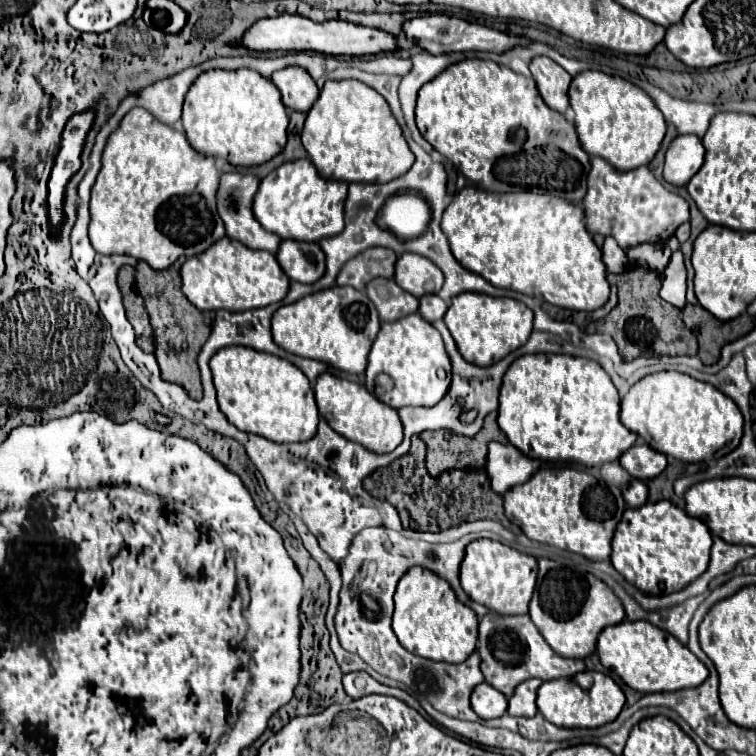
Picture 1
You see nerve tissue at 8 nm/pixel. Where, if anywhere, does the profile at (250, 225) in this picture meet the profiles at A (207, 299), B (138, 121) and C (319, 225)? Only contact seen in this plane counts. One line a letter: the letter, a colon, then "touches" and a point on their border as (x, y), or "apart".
A: touches (249, 247)
B: touches (216, 205)
C: touches (256, 218)

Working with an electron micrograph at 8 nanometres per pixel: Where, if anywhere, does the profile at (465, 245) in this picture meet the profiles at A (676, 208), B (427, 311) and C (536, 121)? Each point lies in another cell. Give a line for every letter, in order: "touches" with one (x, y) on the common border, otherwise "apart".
A: touches (584, 221)
B: apart
C: touches (526, 191)

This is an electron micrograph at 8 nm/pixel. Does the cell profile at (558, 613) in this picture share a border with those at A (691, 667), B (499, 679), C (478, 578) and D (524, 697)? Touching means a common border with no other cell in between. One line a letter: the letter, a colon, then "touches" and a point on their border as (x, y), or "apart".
A: touches (603, 629)
B: touches (548, 643)
C: touches (532, 594)
D: apart

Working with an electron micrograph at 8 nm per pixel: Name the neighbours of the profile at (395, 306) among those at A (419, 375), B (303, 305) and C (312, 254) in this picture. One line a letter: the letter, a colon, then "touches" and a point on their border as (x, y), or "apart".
A: touches (400, 318)
B: touches (374, 306)
C: apart

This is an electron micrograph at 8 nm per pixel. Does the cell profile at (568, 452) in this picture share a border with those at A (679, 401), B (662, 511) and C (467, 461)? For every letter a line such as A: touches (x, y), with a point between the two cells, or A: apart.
A: touches (622, 422)
B: apart
C: touches (500, 427)

